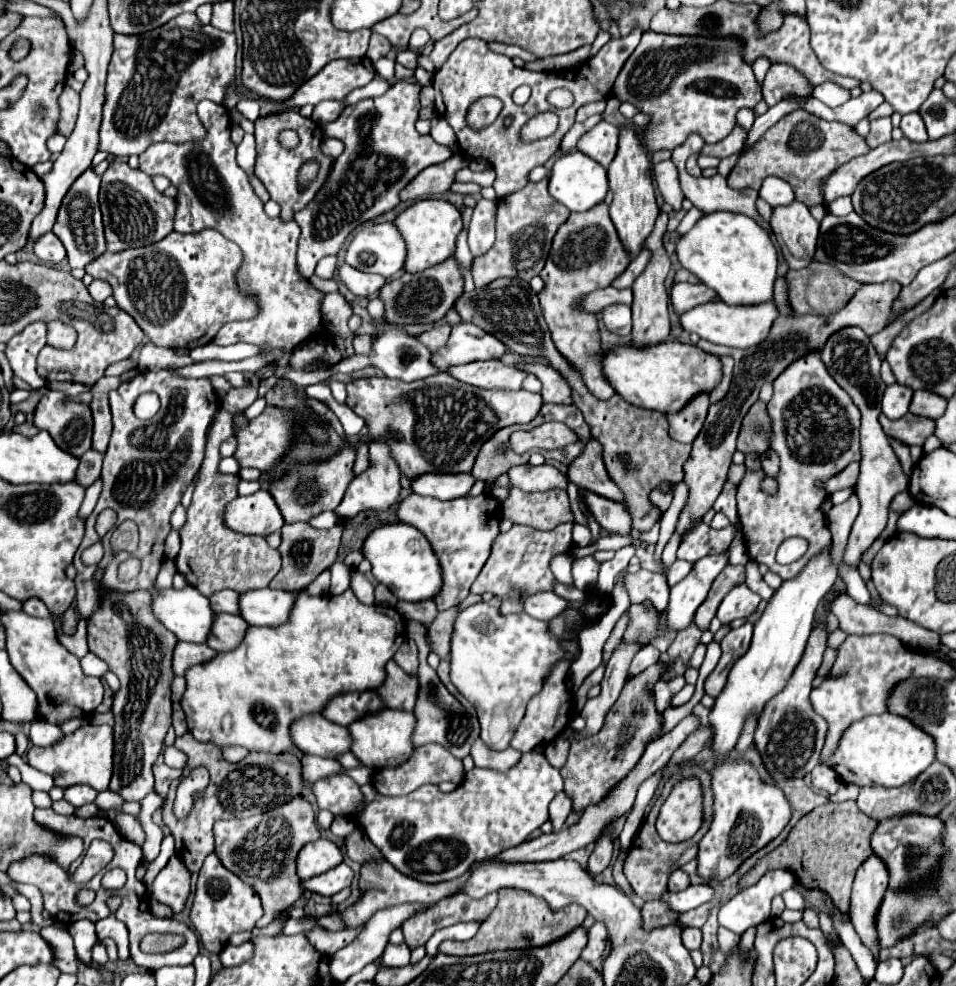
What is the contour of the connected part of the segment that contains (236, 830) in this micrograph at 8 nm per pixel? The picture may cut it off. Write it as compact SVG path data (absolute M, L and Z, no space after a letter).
M299 797L297 801L289 801L263 815L217 821L213 833L215 853L221 863L259 893L265 909L265 925L271 923L277 913L287 911L303 897L301 879L297 877L297 855L303 845L319 839L315 813L303 797Z

